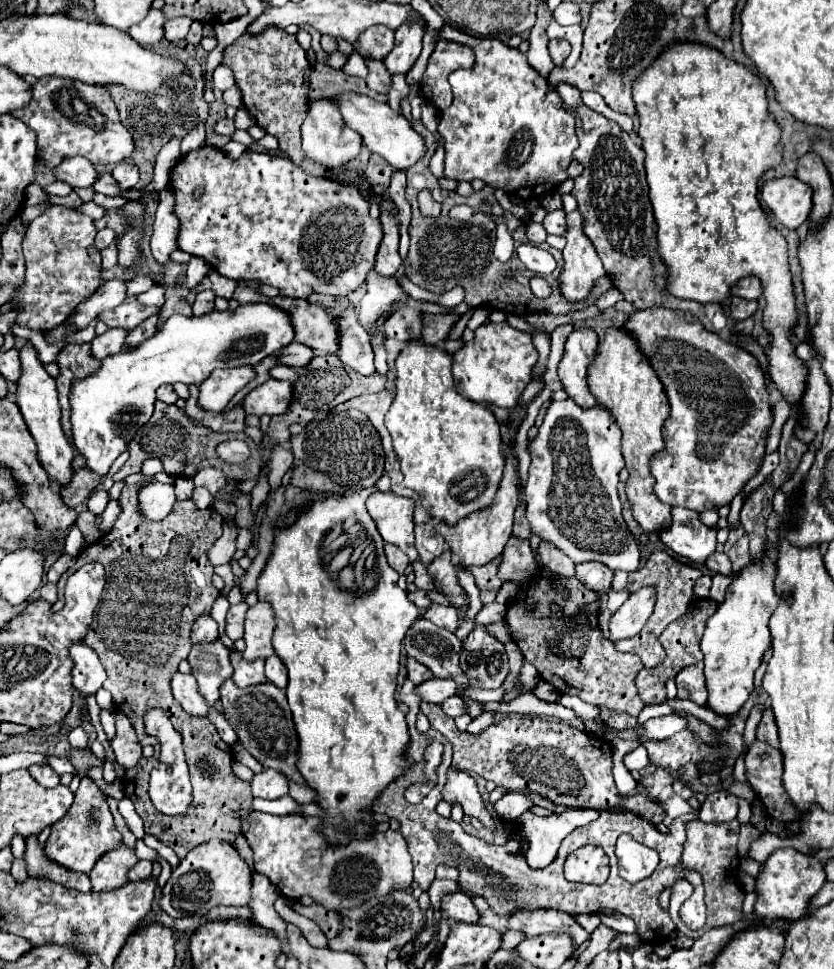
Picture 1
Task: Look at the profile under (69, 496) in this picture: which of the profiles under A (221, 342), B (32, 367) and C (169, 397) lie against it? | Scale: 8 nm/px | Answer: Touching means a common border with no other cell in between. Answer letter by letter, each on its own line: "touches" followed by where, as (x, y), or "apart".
A: touches (94, 472)
B: touches (69, 481)
C: apart

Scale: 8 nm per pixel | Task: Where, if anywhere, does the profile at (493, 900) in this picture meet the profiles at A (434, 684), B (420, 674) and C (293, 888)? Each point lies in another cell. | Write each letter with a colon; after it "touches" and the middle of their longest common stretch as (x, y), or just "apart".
A: touches (417, 695)
B: touches (412, 681)
C: touches (408, 851)

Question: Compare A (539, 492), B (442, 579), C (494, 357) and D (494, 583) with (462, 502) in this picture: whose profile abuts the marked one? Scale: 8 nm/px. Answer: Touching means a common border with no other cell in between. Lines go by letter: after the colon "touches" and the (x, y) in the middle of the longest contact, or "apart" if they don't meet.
A: apart
B: apart
C: touches (457, 389)
D: apart

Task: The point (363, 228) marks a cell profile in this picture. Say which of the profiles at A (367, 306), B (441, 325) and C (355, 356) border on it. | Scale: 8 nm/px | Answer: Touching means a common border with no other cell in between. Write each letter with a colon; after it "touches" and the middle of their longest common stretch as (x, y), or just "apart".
A: touches (367, 273)
B: apart
C: touches (327, 294)

